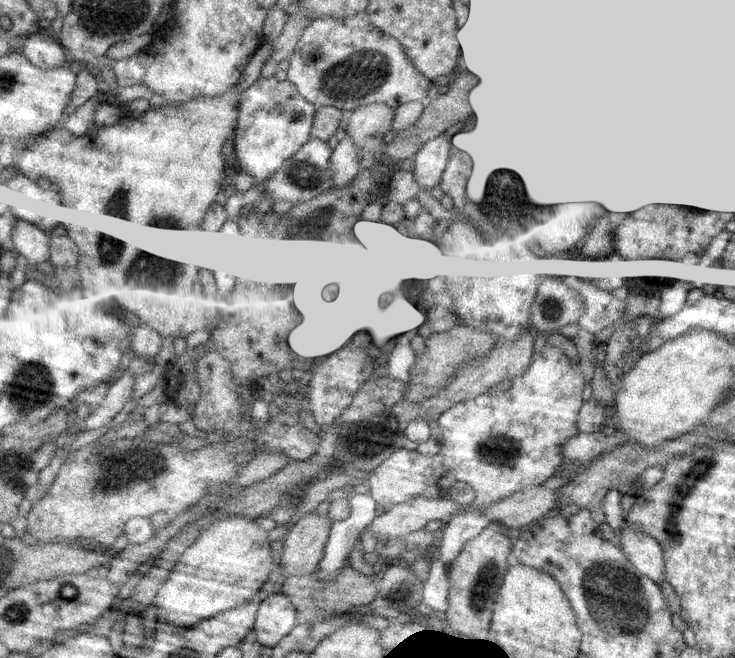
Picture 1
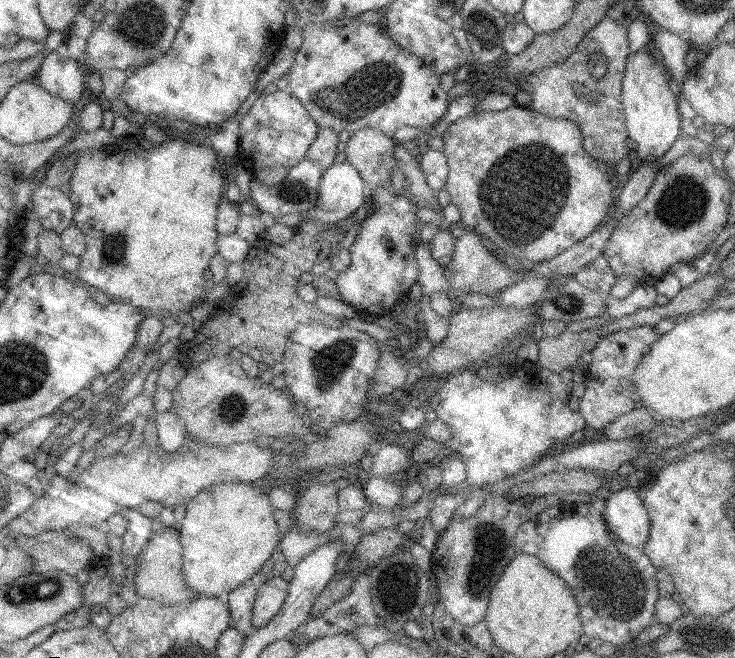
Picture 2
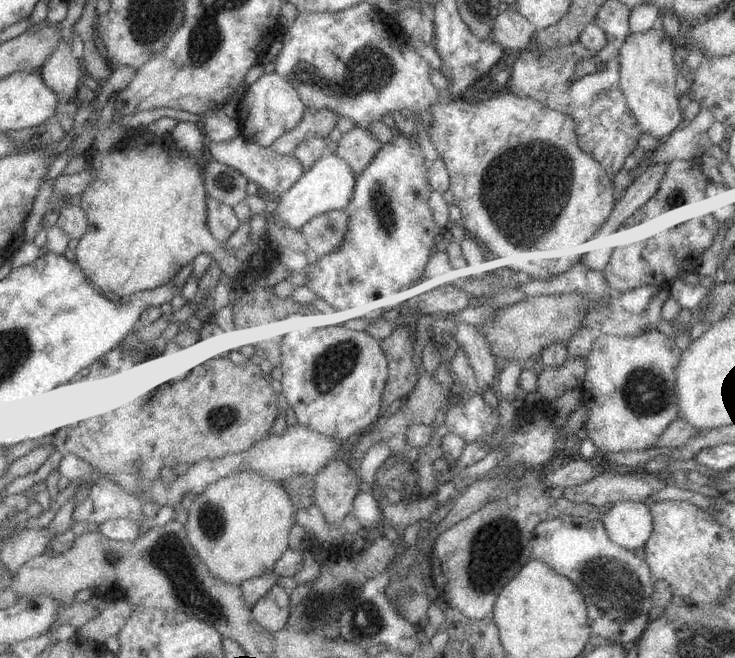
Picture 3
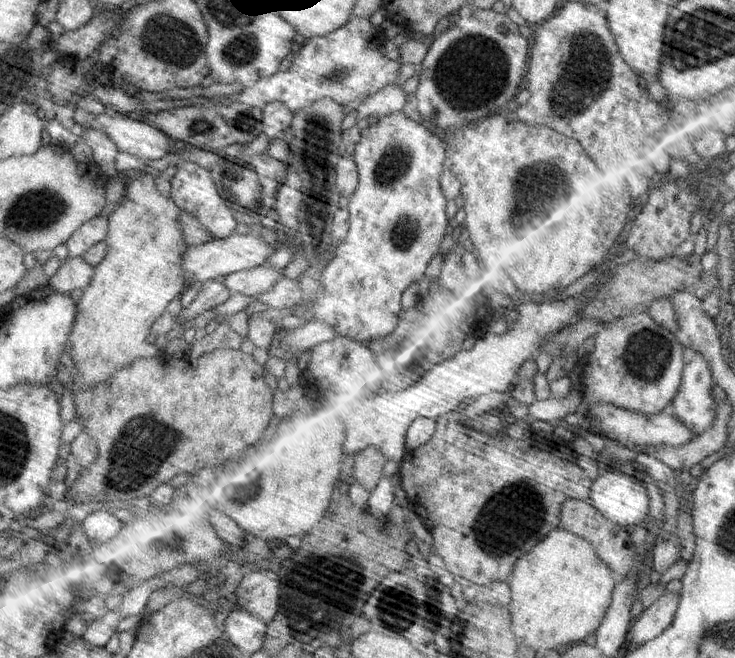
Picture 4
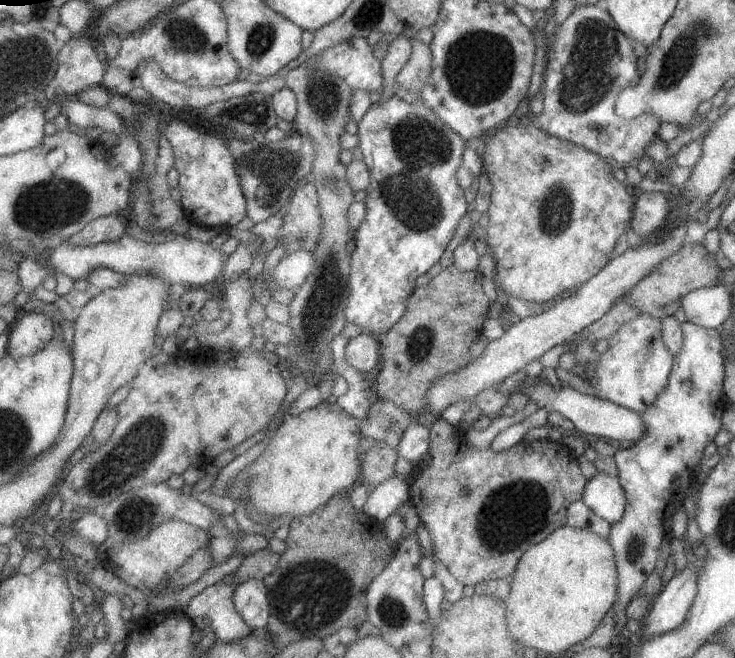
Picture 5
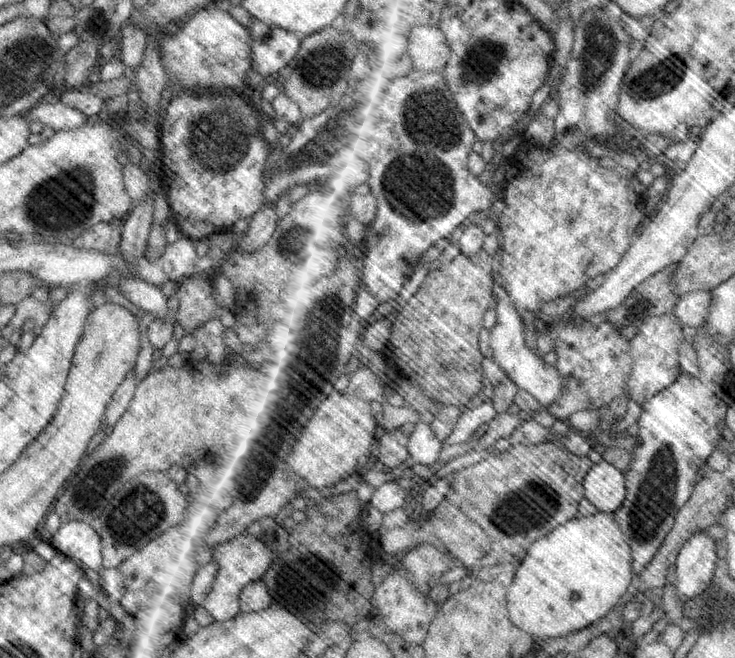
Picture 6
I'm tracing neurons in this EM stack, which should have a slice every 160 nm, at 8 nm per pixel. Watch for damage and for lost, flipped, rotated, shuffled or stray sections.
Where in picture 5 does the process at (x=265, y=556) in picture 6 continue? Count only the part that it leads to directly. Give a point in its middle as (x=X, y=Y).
(x=215, y=603)

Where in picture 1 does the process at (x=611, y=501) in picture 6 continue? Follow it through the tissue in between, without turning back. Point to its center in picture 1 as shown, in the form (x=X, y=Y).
(x=643, y=553)

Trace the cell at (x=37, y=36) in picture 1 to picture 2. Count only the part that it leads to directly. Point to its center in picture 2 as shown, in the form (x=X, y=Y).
(x=60, y=75)

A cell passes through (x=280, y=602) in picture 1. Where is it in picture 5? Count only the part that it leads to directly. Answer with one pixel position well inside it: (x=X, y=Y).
(x=250, y=598)

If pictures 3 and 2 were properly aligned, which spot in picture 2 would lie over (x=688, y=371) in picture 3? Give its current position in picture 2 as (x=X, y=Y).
(x=681, y=349)

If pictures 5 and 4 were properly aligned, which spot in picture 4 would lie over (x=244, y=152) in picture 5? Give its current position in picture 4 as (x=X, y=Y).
(x=238, y=156)

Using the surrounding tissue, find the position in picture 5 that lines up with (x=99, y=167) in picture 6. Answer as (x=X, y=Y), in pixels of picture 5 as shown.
(x=101, y=161)

